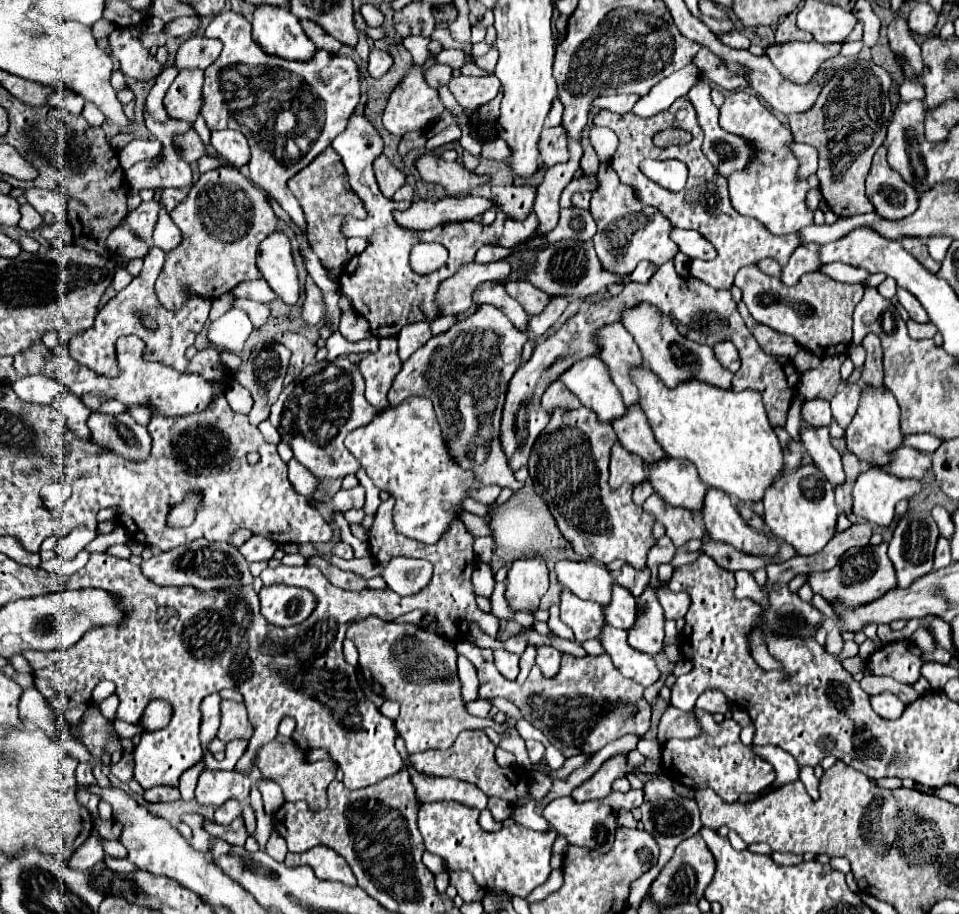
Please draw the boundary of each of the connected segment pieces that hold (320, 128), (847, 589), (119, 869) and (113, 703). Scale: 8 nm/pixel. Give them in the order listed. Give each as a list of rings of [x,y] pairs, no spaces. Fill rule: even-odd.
[[[221,12],[217,14],[205,30],[205,36],[219,38],[223,42],[221,56],[205,70],[203,84],[203,106],[201,116],[211,132],[215,130],[239,130],[245,134],[251,146],[251,180],[253,184],[267,192],[267,196],[275,198],[277,204],[289,214],[293,224],[301,230],[303,238],[307,238],[305,216],[299,202],[287,190],[287,180],[295,176],[301,168],[305,168],[319,152],[331,146],[333,138],[345,130],[349,114],[355,112],[359,102],[359,70],[351,58],[341,58],[325,50],[317,50],[309,62],[293,62],[273,54],[265,54],[251,38],[251,24],[237,12]]]
[[[883,542],[879,546],[863,546],[863,548],[847,550],[839,558],[835,568],[831,568],[827,572],[809,572],[807,584],[813,588],[813,592],[821,594],[825,600],[833,600],[839,596],[853,606],[861,606],[871,600],[881,598],[887,590],[897,586],[893,564],[887,558],[887,542]]]
[[[105,856],[105,864],[107,864],[113,872],[117,872],[117,874],[127,874],[127,872],[135,872],[135,870],[137,870],[131,862],[127,862],[127,860],[115,860],[115,858],[111,858],[111,856]]]
[[[111,694],[109,698],[105,698],[105,700],[99,704],[99,708],[101,708],[101,712],[103,712],[109,720],[113,720],[113,718],[115,718],[115,708],[117,708],[117,704],[119,704],[117,694]]]

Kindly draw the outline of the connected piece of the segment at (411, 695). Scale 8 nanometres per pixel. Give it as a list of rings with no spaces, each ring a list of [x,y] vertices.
[[[369,616],[357,624],[353,624],[347,630],[347,638],[351,638],[357,646],[359,652],[359,668],[365,678],[371,680],[371,688],[381,694],[383,698],[391,698],[401,704],[401,714],[395,720],[395,726],[405,740],[405,748],[415,754],[415,752],[425,752],[431,748],[449,748],[457,734],[467,728],[485,728],[491,726],[501,734],[501,726],[495,720],[481,720],[465,710],[465,702],[461,700],[461,684],[457,678],[457,652],[453,642],[447,642],[433,632],[421,630],[415,624],[393,624],[385,622],[377,616]]]

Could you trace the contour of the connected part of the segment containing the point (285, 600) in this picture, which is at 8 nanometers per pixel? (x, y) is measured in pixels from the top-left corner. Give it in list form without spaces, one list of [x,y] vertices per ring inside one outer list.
[[[273,584],[259,592],[261,614],[271,626],[297,626],[309,618],[317,600],[309,590]]]

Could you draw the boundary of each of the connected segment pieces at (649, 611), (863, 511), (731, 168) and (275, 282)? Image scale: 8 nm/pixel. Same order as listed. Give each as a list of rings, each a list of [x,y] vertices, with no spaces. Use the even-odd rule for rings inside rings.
[[[649,584],[641,596],[637,596],[636,623],[628,631],[628,642],[645,654],[657,654],[663,650],[663,608],[657,602],[657,590]]]
[[[873,466],[873,468],[865,470],[865,472],[861,472],[855,486],[853,486],[853,512],[859,518],[865,518],[865,520],[869,520],[869,522],[873,522],[877,526],[889,526],[893,516],[895,516],[895,504],[899,500],[913,498],[919,492],[921,492],[921,482],[907,480],[907,478],[897,480],[895,476],[887,474],[885,470]]]
[[[699,80],[699,82],[687,92],[687,98],[693,102],[693,106],[695,106],[695,110],[697,110],[697,116],[699,116],[699,126],[701,126],[701,130],[705,132],[703,154],[705,154],[707,160],[715,166],[717,174],[729,178],[729,174],[741,172],[741,170],[755,158],[755,148],[751,146],[751,142],[741,140],[737,134],[729,134],[727,130],[723,130],[723,128],[719,126],[719,110],[713,106],[709,92],[711,92],[709,84],[703,82],[703,80]]]
[[[273,232],[259,246],[257,268],[261,270],[267,284],[273,292],[285,302],[295,304],[299,298],[299,282],[297,270],[291,256],[289,238],[283,232]]]

